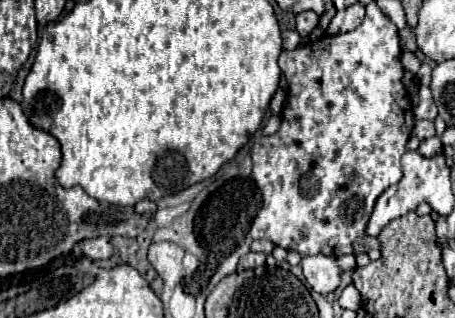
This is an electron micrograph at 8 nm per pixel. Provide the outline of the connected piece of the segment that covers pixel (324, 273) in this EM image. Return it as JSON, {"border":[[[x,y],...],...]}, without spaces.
{"border":[[[314,254],[314,256],[304,256],[300,266],[304,268],[304,276],[312,290],[318,294],[326,296],[334,292],[340,284],[340,268],[334,258],[324,256],[324,254]]]}

